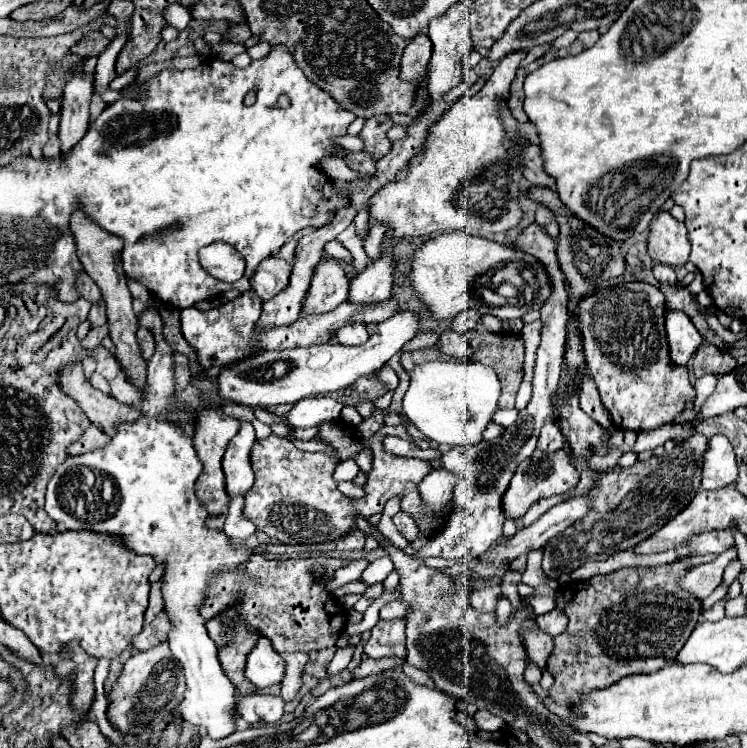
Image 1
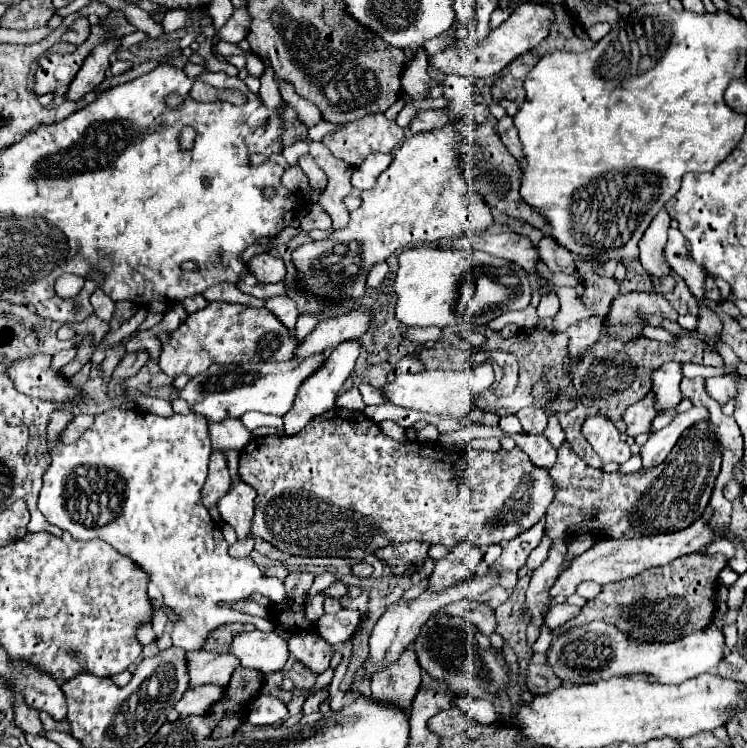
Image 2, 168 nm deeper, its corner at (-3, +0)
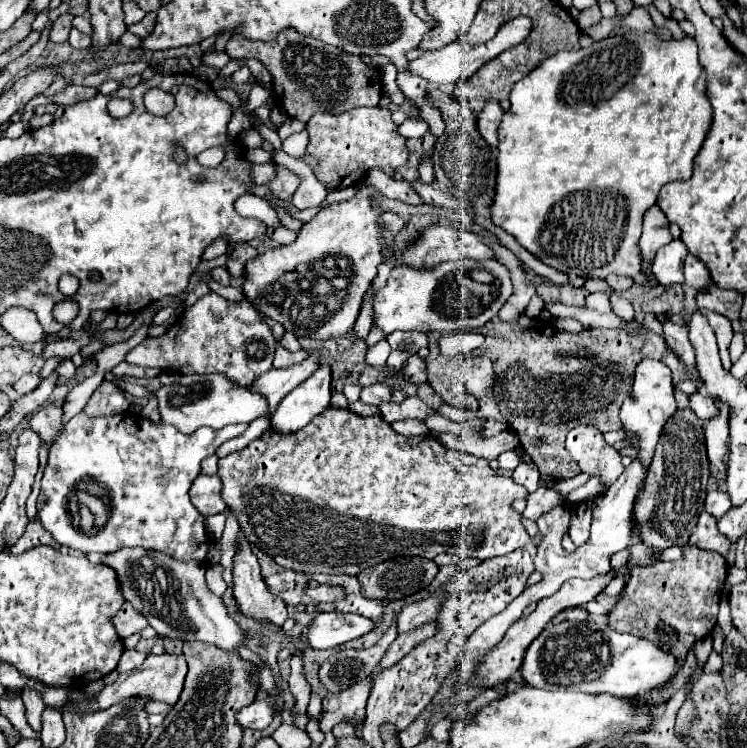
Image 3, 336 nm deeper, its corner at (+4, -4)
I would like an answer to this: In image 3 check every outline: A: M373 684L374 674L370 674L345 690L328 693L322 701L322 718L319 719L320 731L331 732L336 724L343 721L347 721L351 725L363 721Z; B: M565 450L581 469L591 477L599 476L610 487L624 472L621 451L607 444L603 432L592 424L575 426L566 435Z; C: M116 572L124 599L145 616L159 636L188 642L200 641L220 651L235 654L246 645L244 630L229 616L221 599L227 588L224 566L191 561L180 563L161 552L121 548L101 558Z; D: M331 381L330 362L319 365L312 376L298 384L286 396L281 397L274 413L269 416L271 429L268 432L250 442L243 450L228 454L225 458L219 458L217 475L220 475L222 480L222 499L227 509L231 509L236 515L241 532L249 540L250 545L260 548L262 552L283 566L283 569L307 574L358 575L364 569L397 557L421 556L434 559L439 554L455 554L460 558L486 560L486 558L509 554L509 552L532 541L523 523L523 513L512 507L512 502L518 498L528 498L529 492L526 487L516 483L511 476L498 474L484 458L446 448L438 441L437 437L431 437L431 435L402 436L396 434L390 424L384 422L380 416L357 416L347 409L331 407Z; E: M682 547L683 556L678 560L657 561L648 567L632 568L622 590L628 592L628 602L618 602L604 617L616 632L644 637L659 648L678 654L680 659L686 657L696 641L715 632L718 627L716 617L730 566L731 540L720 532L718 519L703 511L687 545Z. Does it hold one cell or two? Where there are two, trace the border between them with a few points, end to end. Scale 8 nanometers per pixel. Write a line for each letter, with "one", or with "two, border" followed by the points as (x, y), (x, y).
A: one
B: one
C: two, border (207, 564), (204, 573), (205, 584), (220, 597)
D: two, border (330, 407), (324, 409), (298, 431), (284, 433), (270, 429)
E: two, border (687, 545), (695, 545), (702, 549), (713, 550), (719, 553), (727, 562)

